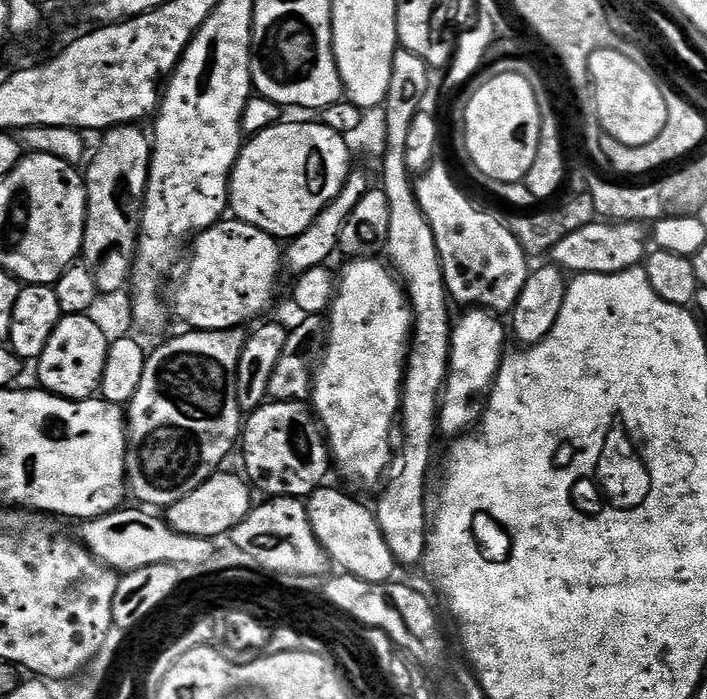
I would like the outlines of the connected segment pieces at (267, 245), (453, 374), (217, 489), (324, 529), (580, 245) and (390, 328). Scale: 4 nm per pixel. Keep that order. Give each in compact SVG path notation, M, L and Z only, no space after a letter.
M225 218L195 237L191 241L191 247L192 257L188 260L184 281L173 294L172 300L170 296L171 311L175 319L177 316L184 326L202 332L239 328L271 306L272 295L276 292L276 279L280 276L280 268L282 269L282 248L277 237L258 230L258 226L250 226L235 218Z
M474 308L463 313L465 316L460 321L452 324L452 349L448 352L448 379L444 382L444 391L440 398L438 409L438 428L448 438L459 438L475 429L481 416L484 415L484 407L488 405L488 395L492 393L492 387L496 381L496 375L500 369L500 363L506 355L504 348L504 336L506 340L506 328L500 325L499 315L485 312L482 308Z
M227 470L212 475L206 482L202 482L202 486L198 486L198 490L191 490L190 494L166 508L168 525L178 534L203 540L215 541L216 536L227 537L233 528L246 519L248 512L254 507L253 489L249 481L243 475L240 476L235 476Z
M328 487L314 489L306 500L314 538L318 538L329 561L335 567L337 564L341 573L362 578L362 582L389 583L395 577L392 575L398 571L398 565L394 554L390 554L390 546L386 546L386 538L382 538L375 511L362 501L347 496L342 489Z
M593 222L566 234L550 253L551 263L568 274L614 274L627 268L637 267L645 259L646 232L640 224L623 222Z
M352 258L347 262L341 272L338 272L336 282L336 295L332 298L331 307L326 313L326 343L324 354L320 357L320 363L314 369L312 378L312 395L310 397L310 407L318 421L324 438L328 442L328 451L331 459L340 467L340 472L348 480L360 479L364 484L379 485L385 479L388 465L392 462L394 455L394 429L398 424L400 414L400 394L404 390L404 370L408 363L408 350L412 338L412 306L404 295L403 287L394 275L391 267L387 263L381 262L376 258Z

